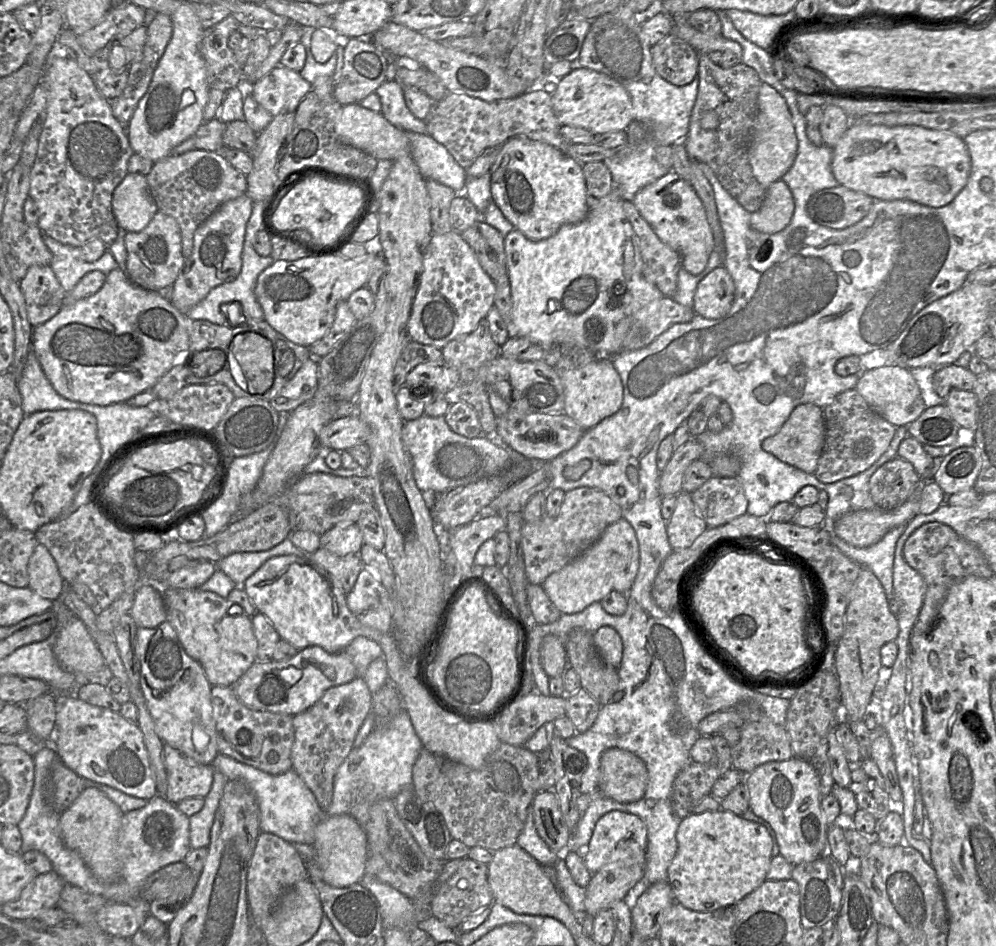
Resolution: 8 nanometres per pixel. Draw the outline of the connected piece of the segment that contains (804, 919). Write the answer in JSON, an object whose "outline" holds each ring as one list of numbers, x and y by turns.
{"outline":[[778,854,771,859,767,880,788,880,797,882,800,891,800,920,804,930,817,926,825,927,835,921,841,907,844,873,842,865,829,854,823,854,814,861,792,864]]}

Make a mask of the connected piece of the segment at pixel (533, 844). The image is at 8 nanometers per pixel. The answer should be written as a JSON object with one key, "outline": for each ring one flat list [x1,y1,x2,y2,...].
{"outline":[[532,802,527,808,525,825,517,837,516,844,527,851,543,868,553,869,557,859,562,857,561,853,551,850,538,835,533,819]]}

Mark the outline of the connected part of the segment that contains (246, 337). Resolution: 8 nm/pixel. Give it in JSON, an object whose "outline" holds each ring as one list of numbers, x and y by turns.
{"outline":[[256,332,236,335,230,350,247,383,246,392,264,394,274,381,274,349,269,339]]}

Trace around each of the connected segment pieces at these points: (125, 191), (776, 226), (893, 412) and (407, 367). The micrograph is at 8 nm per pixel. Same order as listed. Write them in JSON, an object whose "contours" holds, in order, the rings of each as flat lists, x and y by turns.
{"contours":[[[127,174,114,190,112,208,120,229,142,231,158,211,146,176]],[[778,180,766,189,761,207,751,214,750,226,764,234,776,234,789,225,793,213,792,193,782,180]],[[884,365,867,370,858,379,856,390,879,415,896,427,907,426,926,408,911,370,905,367]],[[409,340,394,367,394,389,401,388,409,372,424,363,444,364,441,349]]]}

